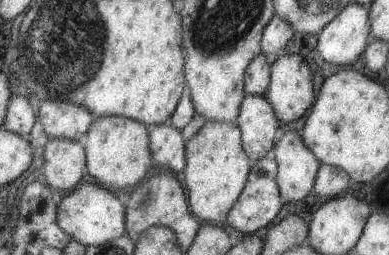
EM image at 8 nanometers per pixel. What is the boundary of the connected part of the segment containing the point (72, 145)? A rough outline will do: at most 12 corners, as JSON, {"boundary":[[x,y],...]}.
{"boundary":[[49,138],[46,182],[71,192],[85,174],[85,149]]}

